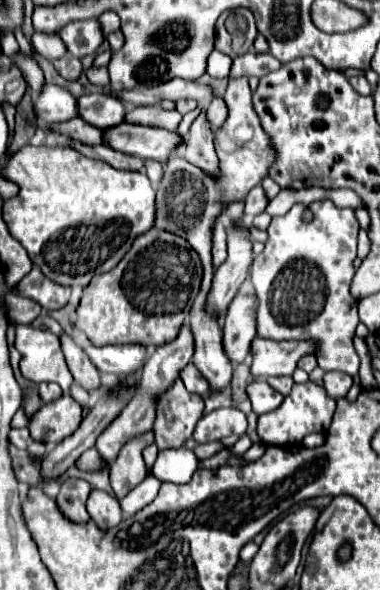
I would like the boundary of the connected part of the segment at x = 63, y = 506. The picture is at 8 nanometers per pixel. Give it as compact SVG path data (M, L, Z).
M66 479L62 483L62 489L56 497L56 503L60 507L60 511L76 523L86 523L88 511L86 511L86 499L90 493L90 485L82 479Z

